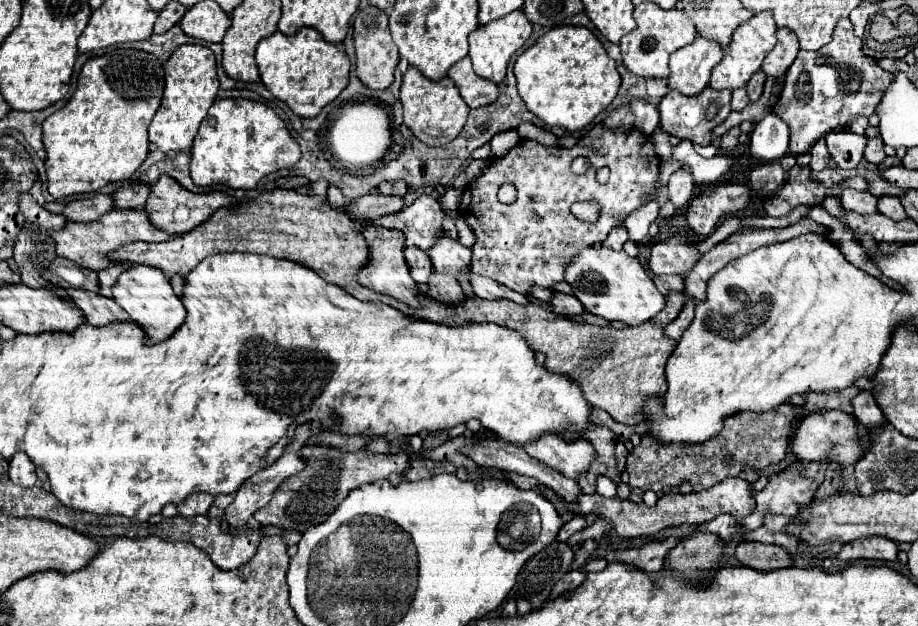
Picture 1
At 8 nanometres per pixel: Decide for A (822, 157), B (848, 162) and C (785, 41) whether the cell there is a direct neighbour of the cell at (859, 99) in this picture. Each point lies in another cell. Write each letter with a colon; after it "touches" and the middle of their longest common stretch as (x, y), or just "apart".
A: touches (814, 143)
B: touches (834, 130)
C: touches (793, 62)

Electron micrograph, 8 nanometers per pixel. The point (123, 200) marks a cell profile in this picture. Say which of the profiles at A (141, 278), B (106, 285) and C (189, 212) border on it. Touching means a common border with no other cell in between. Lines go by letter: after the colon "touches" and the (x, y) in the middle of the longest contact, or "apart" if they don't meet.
A: apart
B: apart
C: touches (147, 196)

